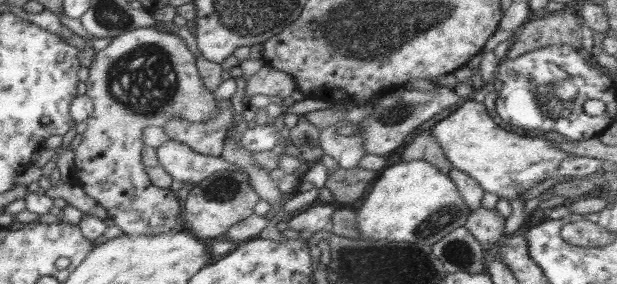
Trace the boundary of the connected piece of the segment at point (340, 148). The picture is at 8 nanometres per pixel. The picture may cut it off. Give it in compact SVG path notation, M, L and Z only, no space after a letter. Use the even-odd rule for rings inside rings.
M334 124L320 128L320 145L324 154L330 155L337 162L339 167L350 169L360 163L360 159L366 155L364 148L364 136L340 135L336 132Z

